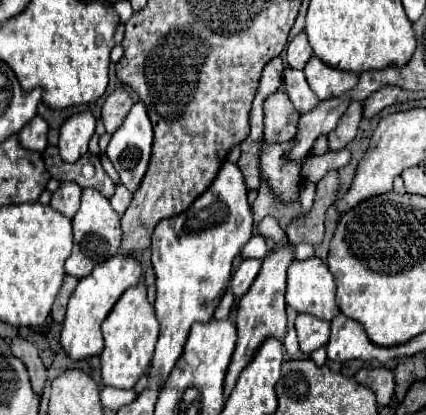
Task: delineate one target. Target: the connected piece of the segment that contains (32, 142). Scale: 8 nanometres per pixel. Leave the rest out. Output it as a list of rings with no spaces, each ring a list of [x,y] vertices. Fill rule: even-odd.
[[[36,115],[20,133],[18,133],[18,139],[20,143],[26,147],[26,149],[32,149],[32,151],[44,151],[46,145],[48,145],[48,125],[46,121]]]

